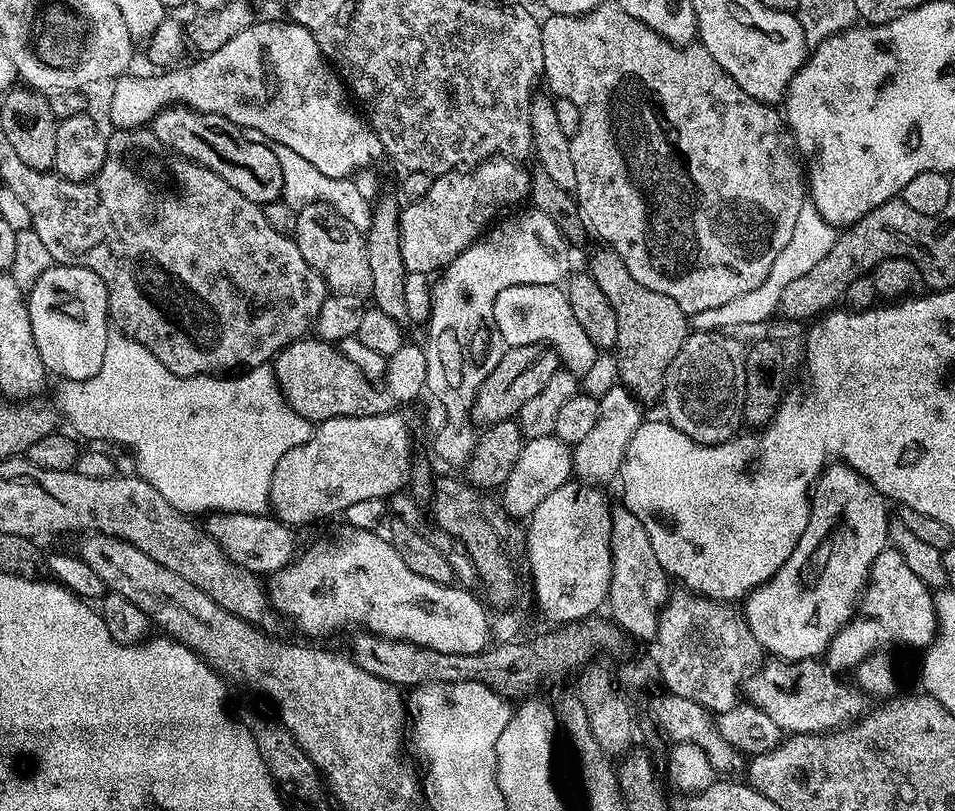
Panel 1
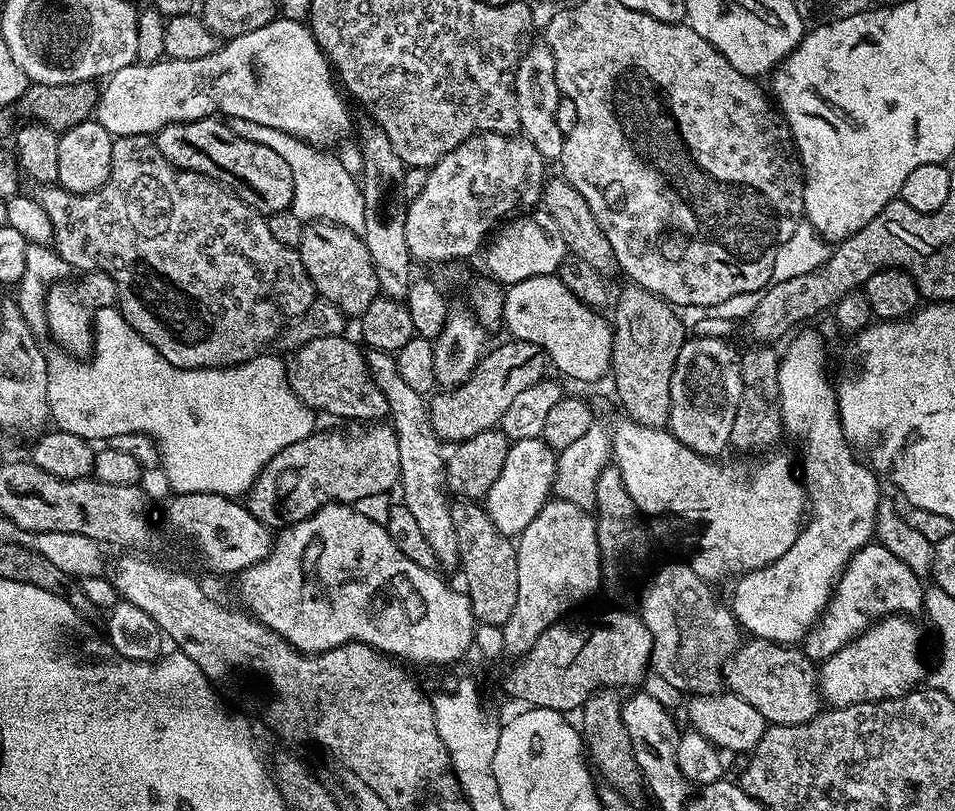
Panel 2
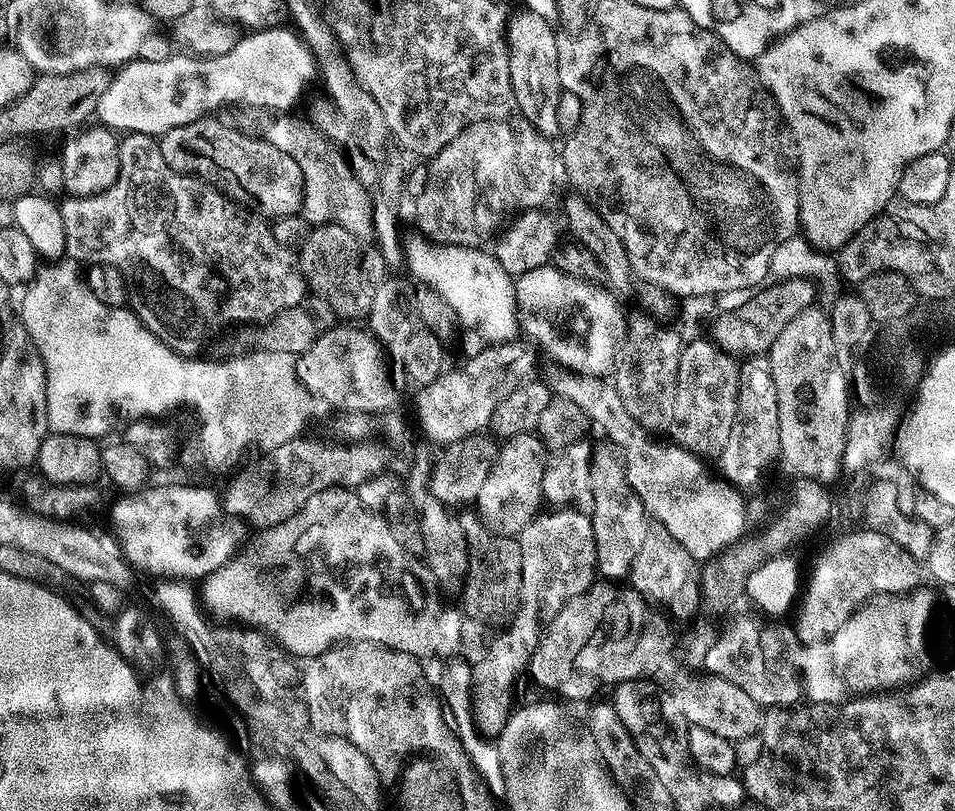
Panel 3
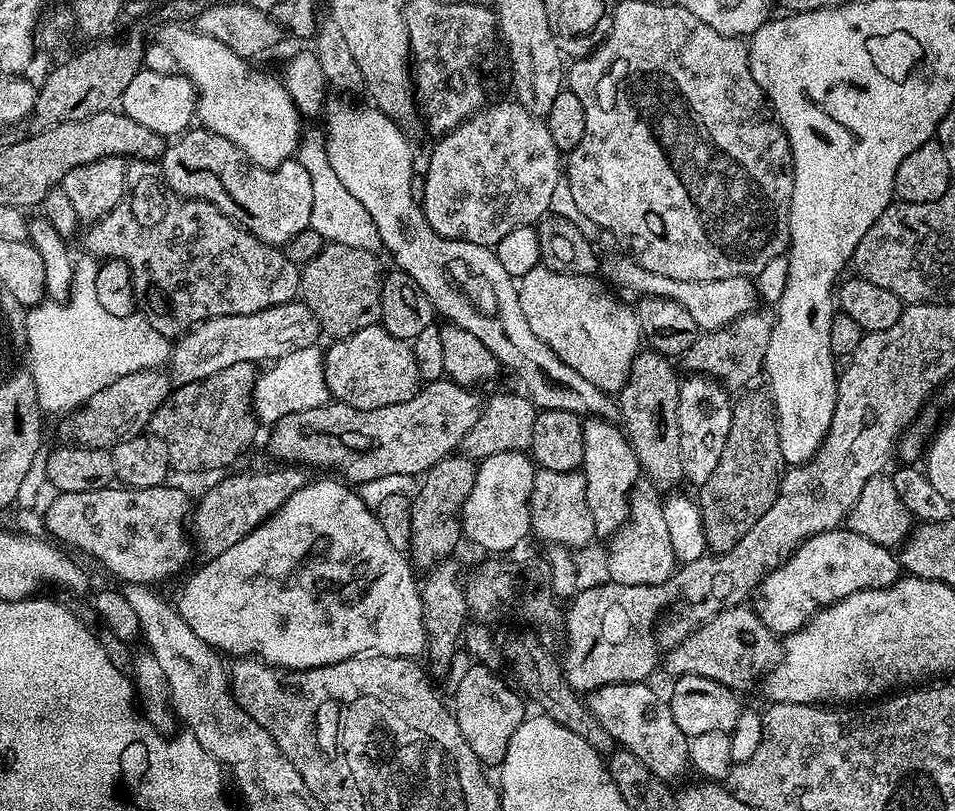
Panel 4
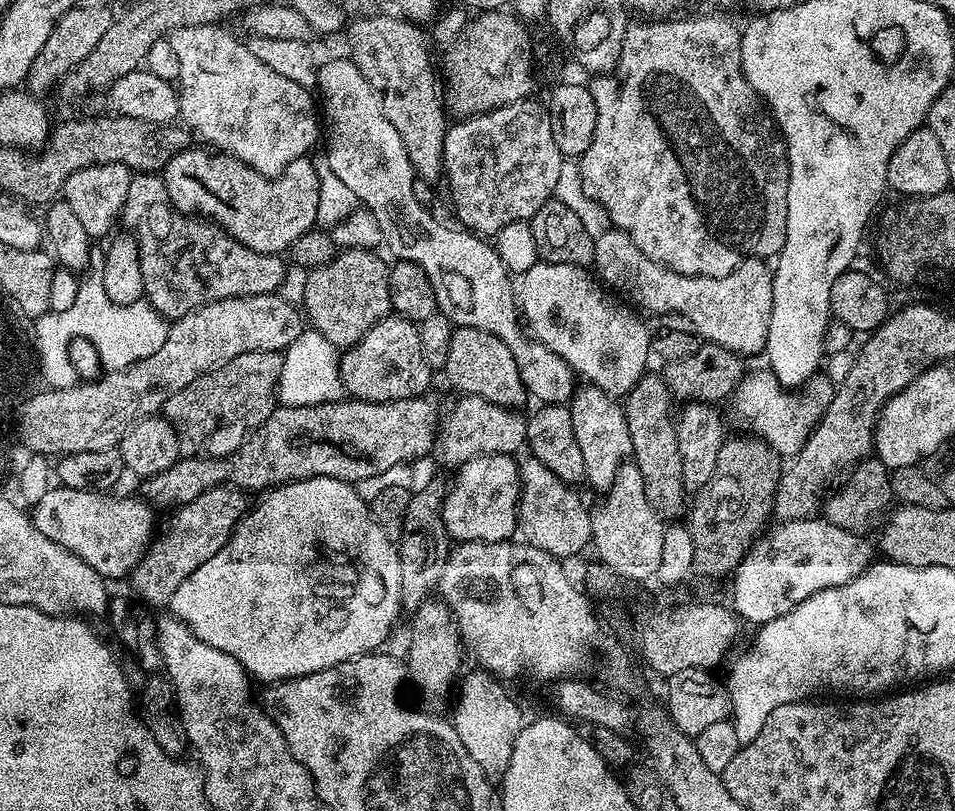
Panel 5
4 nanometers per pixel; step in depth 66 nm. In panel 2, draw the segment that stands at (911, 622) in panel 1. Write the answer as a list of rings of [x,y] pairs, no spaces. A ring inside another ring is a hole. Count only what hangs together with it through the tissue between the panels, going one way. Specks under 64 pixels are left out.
[[[869,542],[852,556],[847,558],[843,571],[834,585],[834,591],[828,601],[826,611],[816,621],[811,632],[806,637],[806,644],[816,648],[820,658],[827,658],[840,651],[857,634],[865,631],[869,623],[868,616],[877,614],[912,614],[920,612],[924,607],[926,591],[921,577],[896,558],[894,554],[879,542]],[[868,584],[876,584],[872,592],[872,600],[868,600]],[[875,612],[880,612],[876,613]],[[868,620],[868,621],[867,621]],[[865,623],[865,624],[864,624]]]

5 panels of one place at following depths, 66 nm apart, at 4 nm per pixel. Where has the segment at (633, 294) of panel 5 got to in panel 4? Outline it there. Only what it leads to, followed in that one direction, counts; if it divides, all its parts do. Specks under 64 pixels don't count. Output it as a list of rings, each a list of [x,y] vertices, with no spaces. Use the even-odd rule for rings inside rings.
[[[623,255],[603,257],[602,272],[608,275],[606,280],[609,285],[617,284],[618,287],[633,292],[636,298],[661,296],[664,299],[672,299],[690,312],[698,328],[704,332],[727,329],[735,325],[741,316],[749,315],[757,307],[758,288],[747,276],[706,282],[682,282],[674,278],[666,278],[662,274],[654,274],[643,268],[637,260],[633,260],[631,255]]]

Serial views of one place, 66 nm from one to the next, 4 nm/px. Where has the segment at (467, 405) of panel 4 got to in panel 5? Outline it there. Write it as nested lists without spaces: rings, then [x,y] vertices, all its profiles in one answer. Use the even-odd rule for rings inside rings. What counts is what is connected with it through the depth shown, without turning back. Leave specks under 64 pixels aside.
[[[423,395],[415,396],[413,400],[367,404],[365,400],[345,398],[314,406],[277,406],[270,418],[266,418],[261,428],[244,440],[232,456],[224,456],[221,460],[180,458],[162,470],[162,474],[147,477],[143,481],[143,499],[157,509],[172,510],[224,484],[263,493],[296,480],[329,476],[353,486],[359,485],[366,478],[386,474],[390,466],[419,461],[416,460],[419,456],[433,451],[438,412],[436,416],[436,404],[428,399]]]

